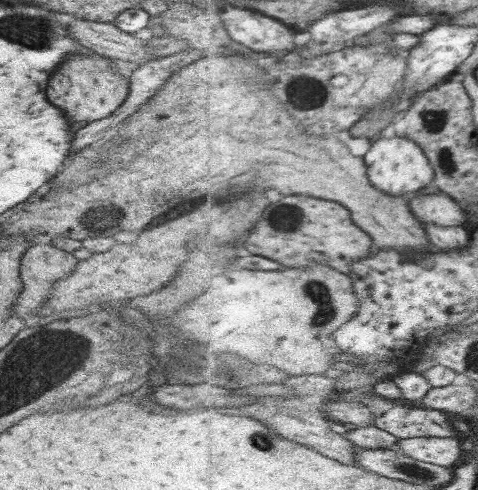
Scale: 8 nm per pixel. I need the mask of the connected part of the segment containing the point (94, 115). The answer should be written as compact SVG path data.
M94 52L68 55L48 80L48 100L62 108L70 122L105 119L124 102L129 93L126 79L118 72L114 60Z

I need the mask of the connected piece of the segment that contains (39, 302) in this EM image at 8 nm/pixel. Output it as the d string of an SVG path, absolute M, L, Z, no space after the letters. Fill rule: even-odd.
M36 244L31 246L22 256L20 274L24 283L23 291L15 300L13 309L17 315L24 316L24 314L38 314L39 310L45 305L49 299L53 282L55 280L64 278L69 275L79 260L73 256L71 252L66 252L58 248L54 244Z

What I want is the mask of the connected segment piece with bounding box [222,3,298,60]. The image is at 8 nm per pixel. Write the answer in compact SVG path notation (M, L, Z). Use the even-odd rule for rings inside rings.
M229 3L222 13L222 20L237 46L268 52L277 60L297 50L297 30L281 20Z

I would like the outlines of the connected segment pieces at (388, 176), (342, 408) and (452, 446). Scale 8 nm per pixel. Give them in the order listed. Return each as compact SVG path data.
M380 137L372 142L365 159L369 164L369 175L373 184L398 198L413 198L418 190L434 185L437 178L437 171L431 164L425 148L418 141L408 137Z
M362 400L357 402L333 401L328 402L325 410L330 418L350 427L367 426L377 420L370 405L366 406Z
M416 437L401 439L398 446L415 459L456 468L456 462L462 456L459 438Z

